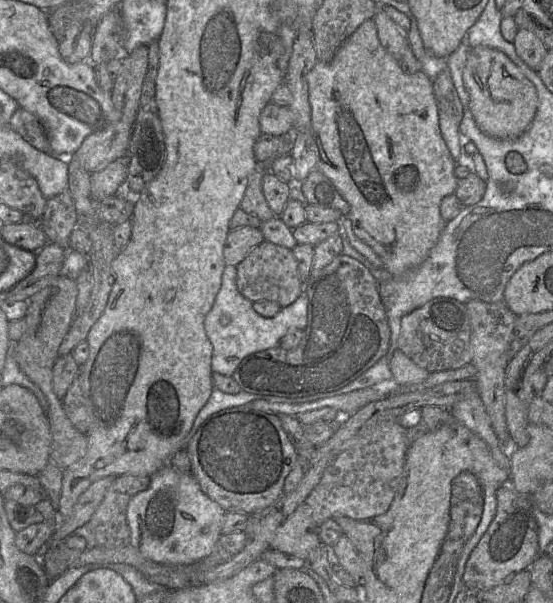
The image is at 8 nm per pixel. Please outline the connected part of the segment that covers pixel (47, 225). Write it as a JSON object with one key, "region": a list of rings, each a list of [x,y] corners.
{"region":[[[69,191],[47,199],[43,216],[38,221],[49,242],[70,249],[70,236],[79,223],[74,200]]]}

